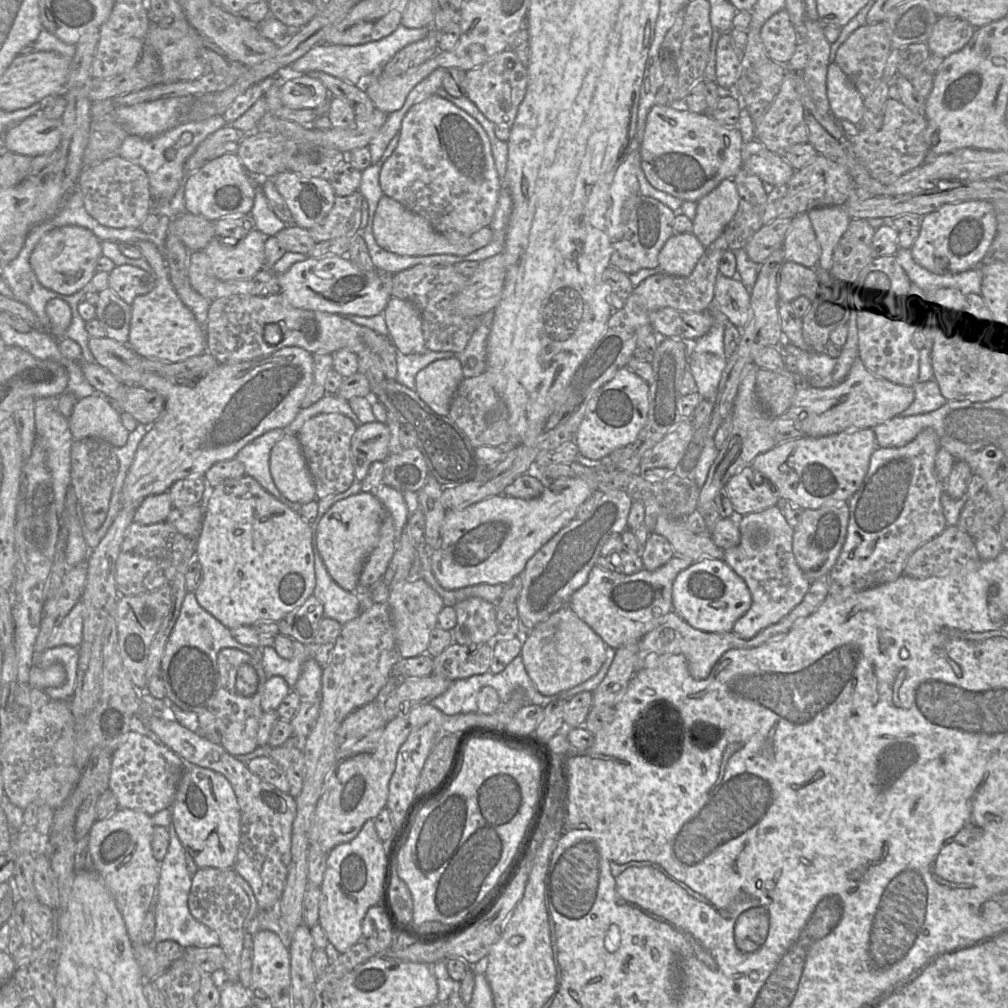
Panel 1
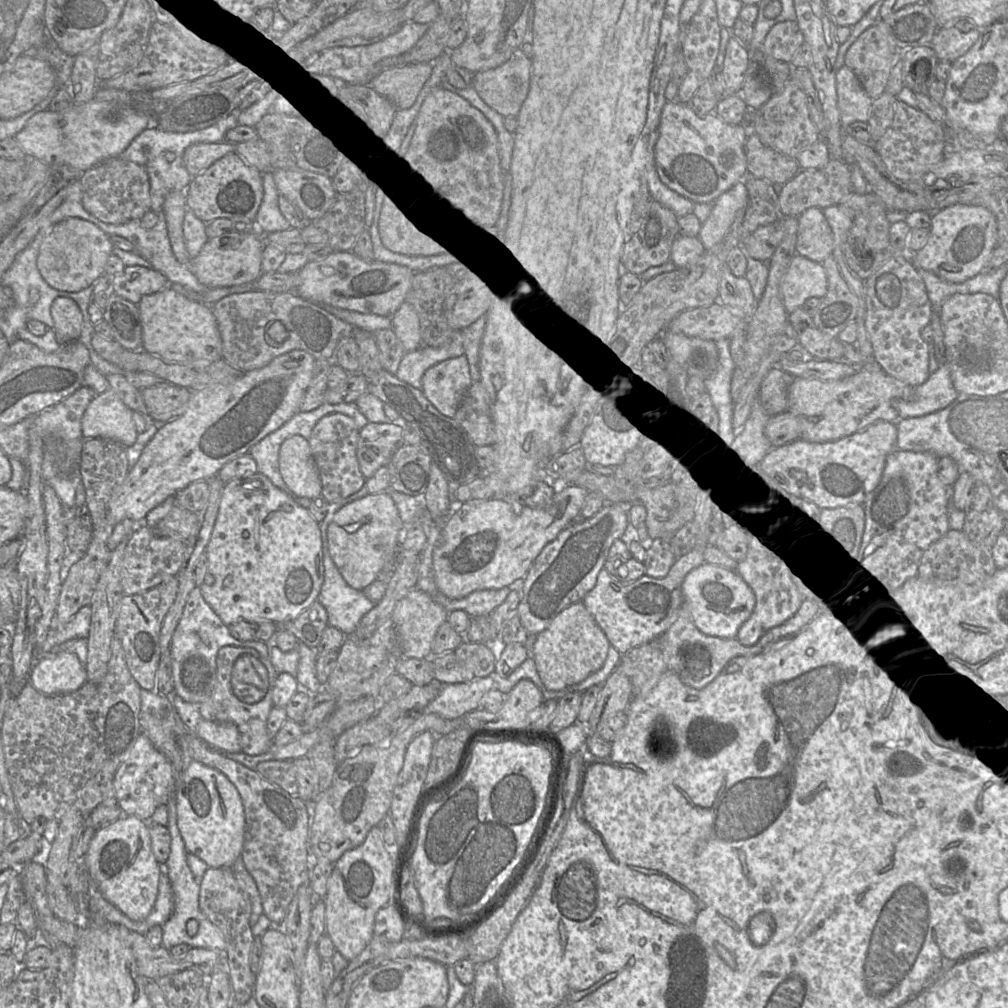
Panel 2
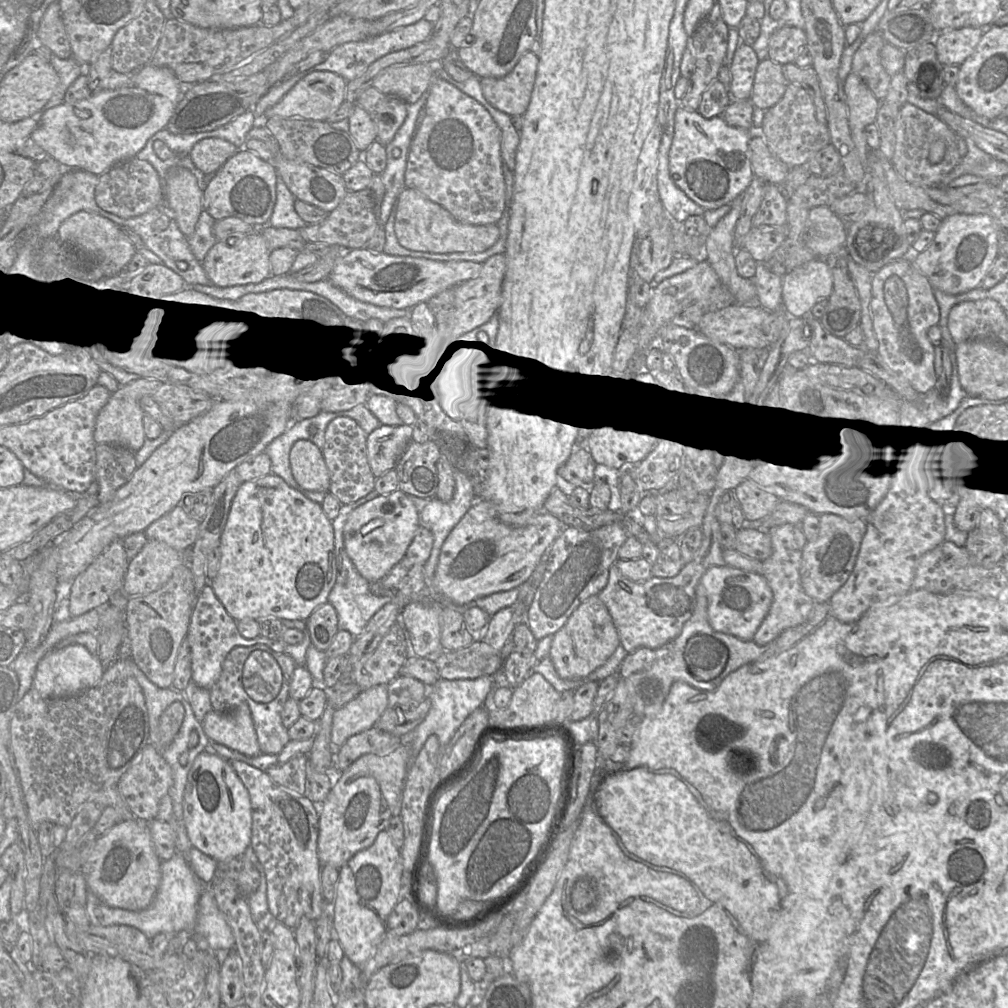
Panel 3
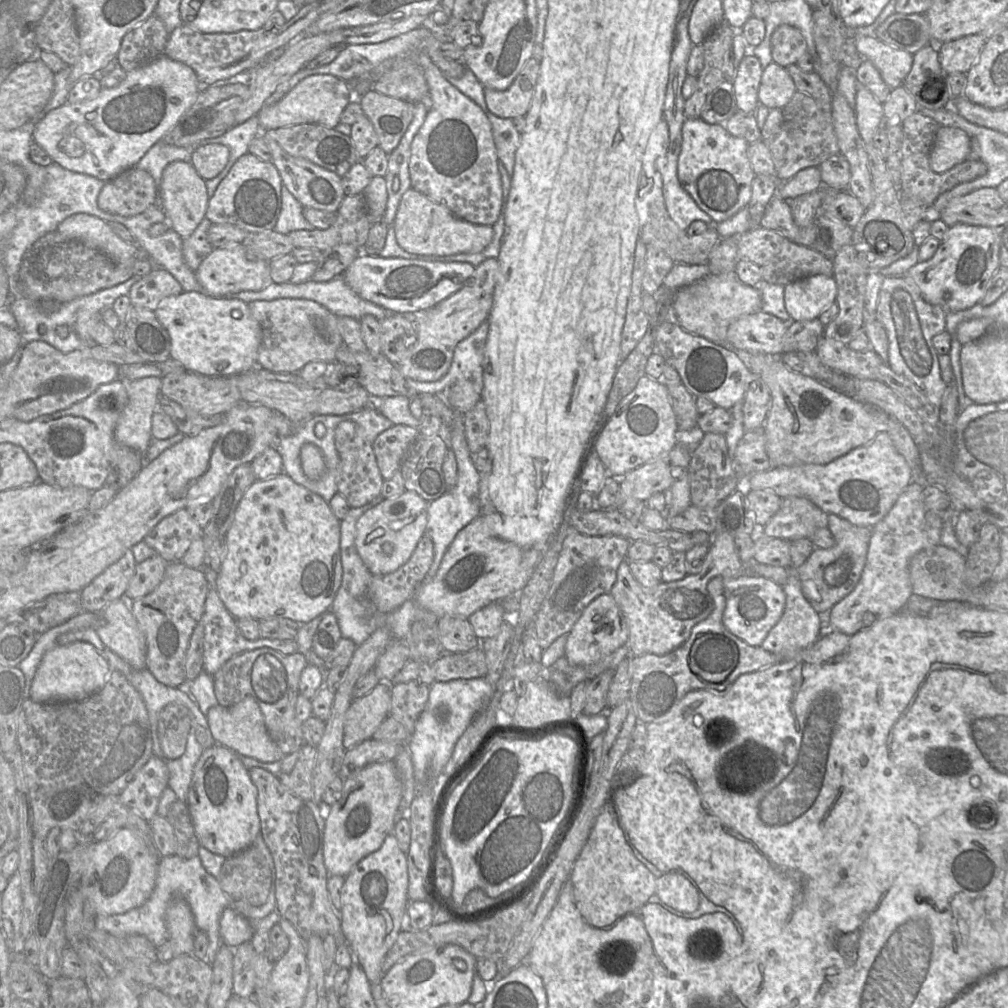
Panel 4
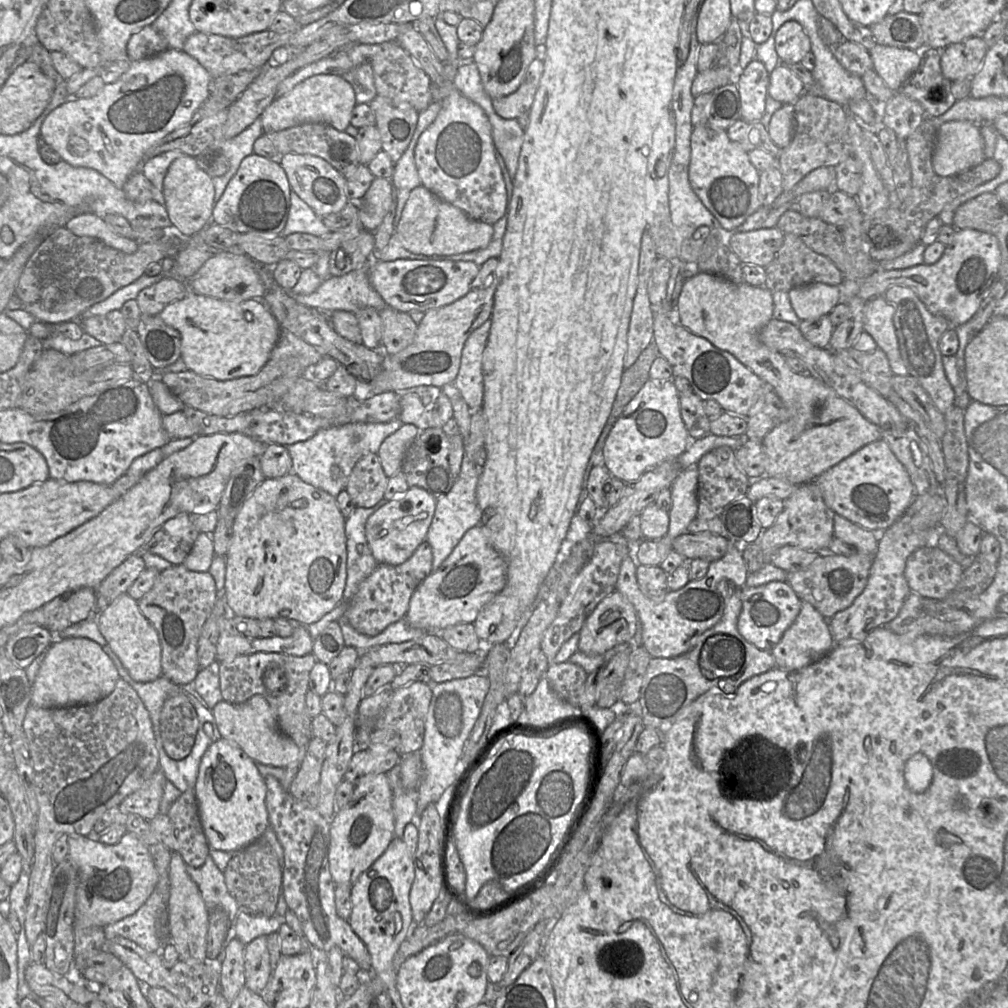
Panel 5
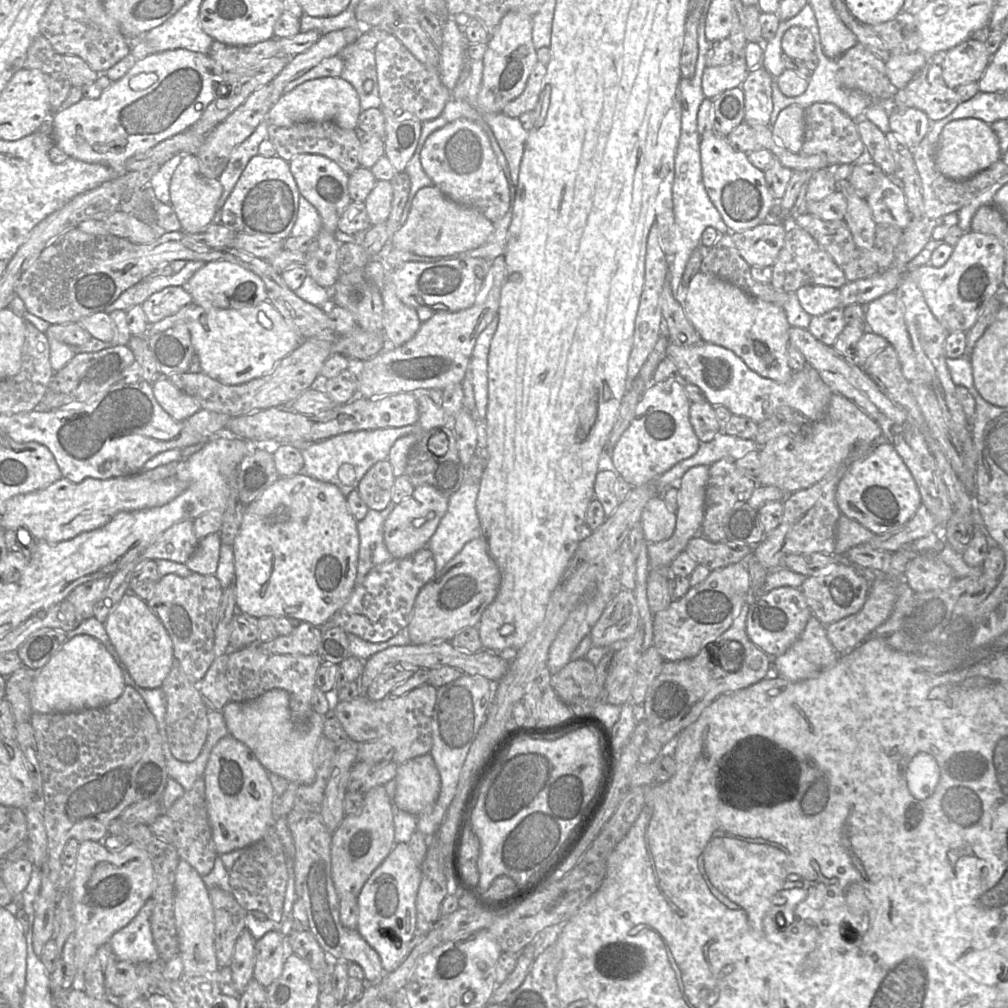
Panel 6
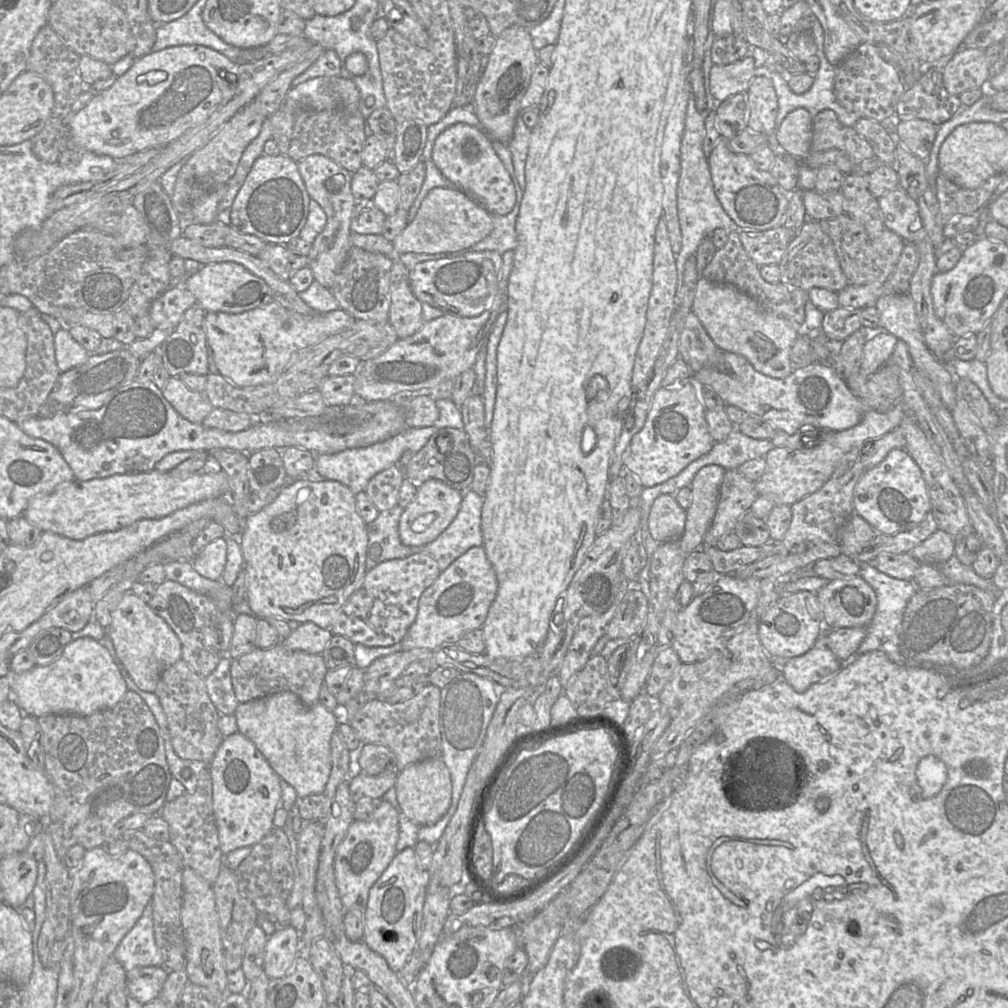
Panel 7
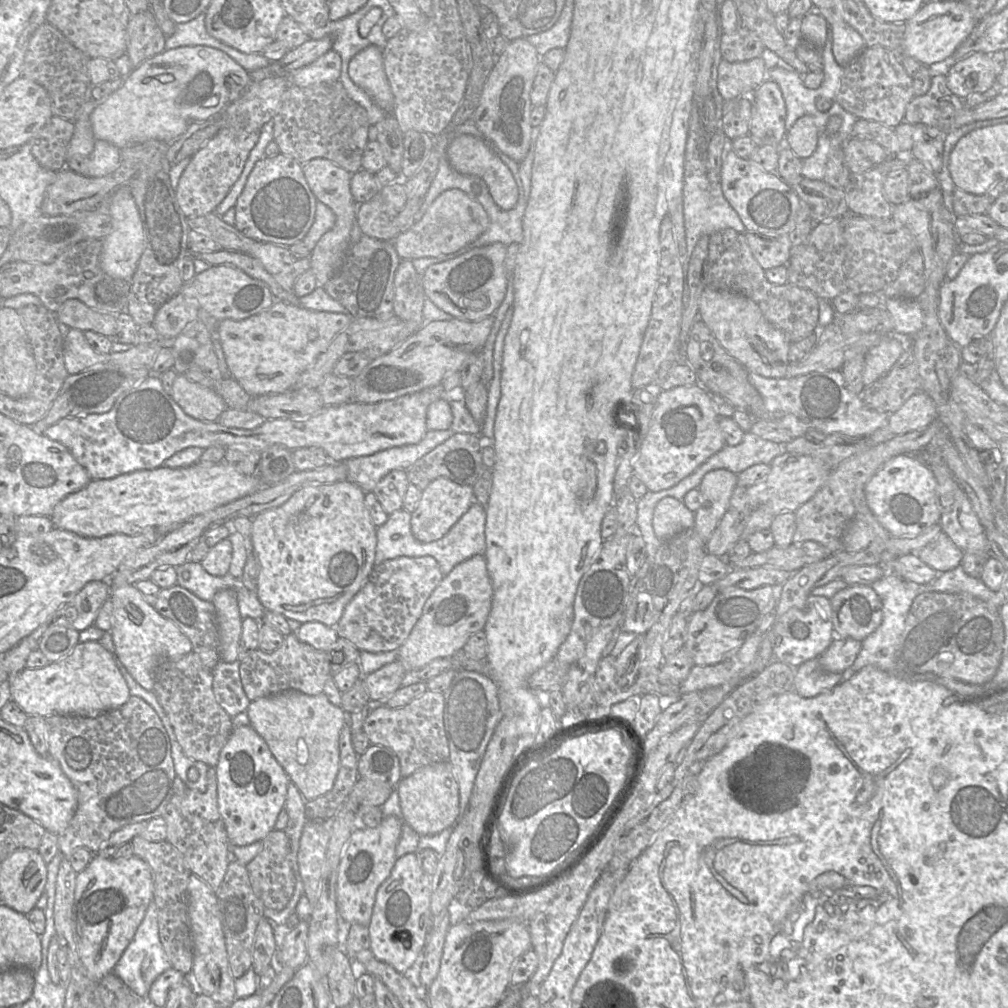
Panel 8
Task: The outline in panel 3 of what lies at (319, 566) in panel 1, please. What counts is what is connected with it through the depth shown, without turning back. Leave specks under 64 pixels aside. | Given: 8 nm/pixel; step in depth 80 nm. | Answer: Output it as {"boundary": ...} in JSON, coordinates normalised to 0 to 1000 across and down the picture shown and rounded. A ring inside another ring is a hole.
{"boundary":[[[370,486],[362,493],[357,494],[350,499],[338,502],[335,512],[329,516],[329,521],[331,524],[332,552],[334,557],[335,569],[332,579],[325,590],[324,598],[328,599],[334,608],[335,623],[337,625],[346,627],[350,632],[356,631],[360,627],[368,612],[382,598],[388,595],[388,590],[381,589],[380,587],[378,588],[378,590],[372,590],[367,586],[368,578],[360,571],[358,571],[358,569],[350,561],[342,546],[340,534],[340,525],[347,509],[355,502],[374,493],[375,491],[377,490]]]}

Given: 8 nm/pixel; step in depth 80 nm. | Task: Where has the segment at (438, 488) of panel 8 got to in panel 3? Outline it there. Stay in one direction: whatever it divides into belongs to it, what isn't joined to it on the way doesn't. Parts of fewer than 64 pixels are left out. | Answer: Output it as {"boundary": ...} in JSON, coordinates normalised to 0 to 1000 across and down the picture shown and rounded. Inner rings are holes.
{"boundary":[[[398,486],[375,491],[347,509],[340,525],[342,546],[358,571],[376,577],[400,555],[416,523],[417,508],[407,491]]]}

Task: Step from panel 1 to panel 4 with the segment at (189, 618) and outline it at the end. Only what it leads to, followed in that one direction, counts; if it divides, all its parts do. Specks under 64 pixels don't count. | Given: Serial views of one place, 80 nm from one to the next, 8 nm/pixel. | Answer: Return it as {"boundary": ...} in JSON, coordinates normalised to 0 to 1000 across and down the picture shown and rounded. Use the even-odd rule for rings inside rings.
{"boundary":[[[210,583],[205,588],[202,607],[197,618],[201,620],[201,666],[210,671],[215,668],[224,656],[240,647],[256,643],[269,643],[280,649],[296,647],[294,635],[278,635],[276,633],[246,635],[242,633],[234,620],[233,613],[225,605],[215,586]]]}

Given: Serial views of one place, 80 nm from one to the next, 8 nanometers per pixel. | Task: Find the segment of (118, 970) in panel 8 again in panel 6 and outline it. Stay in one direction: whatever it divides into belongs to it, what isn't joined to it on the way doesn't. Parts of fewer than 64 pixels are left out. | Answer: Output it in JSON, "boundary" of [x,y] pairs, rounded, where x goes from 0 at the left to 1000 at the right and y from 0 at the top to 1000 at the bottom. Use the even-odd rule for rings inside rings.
{"boundary":[[[153,891],[142,898],[136,909],[109,931],[109,938],[117,951],[130,955],[161,953],[151,928]]]}

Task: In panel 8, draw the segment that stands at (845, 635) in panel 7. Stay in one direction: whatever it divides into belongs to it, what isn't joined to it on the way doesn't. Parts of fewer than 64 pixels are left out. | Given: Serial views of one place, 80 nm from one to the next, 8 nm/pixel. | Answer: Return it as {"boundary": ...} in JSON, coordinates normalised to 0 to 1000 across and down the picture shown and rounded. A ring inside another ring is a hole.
{"boundary":[[[828,631],[820,645],[812,653],[818,666],[835,668],[846,660],[853,644],[853,636]]]}

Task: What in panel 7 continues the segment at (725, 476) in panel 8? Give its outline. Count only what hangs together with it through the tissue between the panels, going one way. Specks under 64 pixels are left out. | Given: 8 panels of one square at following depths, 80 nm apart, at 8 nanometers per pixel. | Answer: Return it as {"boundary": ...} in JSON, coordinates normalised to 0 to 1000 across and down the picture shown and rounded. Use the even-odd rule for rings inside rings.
{"boundary":[[[712,461],[696,463],[688,474],[686,501],[681,506],[678,530],[673,535],[675,544],[685,549],[696,543],[698,532],[709,512],[719,465]]]}

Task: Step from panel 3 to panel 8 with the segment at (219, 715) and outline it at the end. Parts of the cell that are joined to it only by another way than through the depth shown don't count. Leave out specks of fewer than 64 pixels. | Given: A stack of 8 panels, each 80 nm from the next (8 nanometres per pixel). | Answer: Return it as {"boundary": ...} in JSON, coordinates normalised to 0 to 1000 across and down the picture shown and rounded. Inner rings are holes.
{"boundary":[[[284,685],[249,695],[243,707],[247,719],[262,733],[267,744],[285,768],[301,792],[306,795],[321,789],[330,781],[336,764],[336,728],[345,716],[345,708],[338,700],[332,700],[319,687],[304,689],[295,685]]]}

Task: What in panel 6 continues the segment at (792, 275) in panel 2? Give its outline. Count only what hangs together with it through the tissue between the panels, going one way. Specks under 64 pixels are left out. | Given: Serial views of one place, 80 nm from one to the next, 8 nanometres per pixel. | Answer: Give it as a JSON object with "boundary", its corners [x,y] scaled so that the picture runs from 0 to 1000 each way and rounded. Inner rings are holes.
{"boundary":[[[804,283],[789,290],[795,305],[806,314],[816,313],[834,304],[833,287]]]}

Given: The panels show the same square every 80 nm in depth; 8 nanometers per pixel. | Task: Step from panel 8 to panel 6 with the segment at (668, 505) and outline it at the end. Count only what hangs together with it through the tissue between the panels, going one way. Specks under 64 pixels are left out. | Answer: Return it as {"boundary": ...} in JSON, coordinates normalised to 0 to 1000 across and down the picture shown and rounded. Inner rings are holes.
{"boundary":[[[655,491],[645,495],[636,510],[635,522],[640,537],[652,539],[663,536],[669,529],[671,509],[663,506]]]}

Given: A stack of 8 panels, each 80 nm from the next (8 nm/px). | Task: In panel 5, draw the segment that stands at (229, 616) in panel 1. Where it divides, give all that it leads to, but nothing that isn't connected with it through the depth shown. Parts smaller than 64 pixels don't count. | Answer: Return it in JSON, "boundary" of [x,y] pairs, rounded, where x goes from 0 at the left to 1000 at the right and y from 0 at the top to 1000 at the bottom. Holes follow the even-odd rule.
{"boundary":[[[286,469],[276,474],[262,475],[243,496],[232,515],[230,534],[223,550],[224,569],[220,586],[220,591],[227,608],[229,610],[252,613],[255,615],[262,613],[293,614],[298,616],[301,620],[307,620],[314,617],[322,609],[331,604],[340,596],[340,586],[344,573],[344,535],[342,530],[342,517],[343,514],[335,504],[333,493],[302,478],[294,470]]]}

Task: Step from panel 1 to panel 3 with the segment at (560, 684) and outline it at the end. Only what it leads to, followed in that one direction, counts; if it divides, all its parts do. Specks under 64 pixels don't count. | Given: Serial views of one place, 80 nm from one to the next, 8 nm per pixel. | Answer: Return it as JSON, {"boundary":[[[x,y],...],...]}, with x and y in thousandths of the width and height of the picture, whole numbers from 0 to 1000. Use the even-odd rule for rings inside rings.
{"boundary":[[[592,590],[583,593],[567,608],[548,633],[544,653],[558,674],[580,673],[598,660],[615,640],[607,613]]]}

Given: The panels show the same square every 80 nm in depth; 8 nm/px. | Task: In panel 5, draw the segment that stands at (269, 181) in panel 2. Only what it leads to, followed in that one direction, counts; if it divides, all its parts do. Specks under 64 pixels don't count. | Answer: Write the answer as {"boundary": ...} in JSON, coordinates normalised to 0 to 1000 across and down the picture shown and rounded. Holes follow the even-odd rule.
{"boundary":[[[289,188],[288,206],[283,225],[278,233],[281,235],[291,231],[305,231],[312,234],[320,234],[328,230],[313,210]]]}

